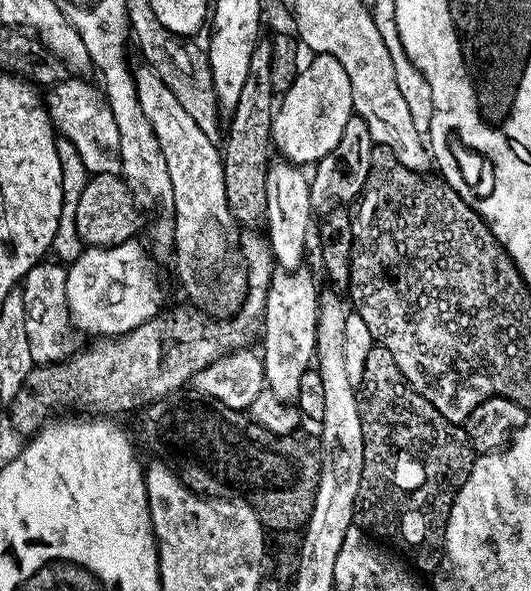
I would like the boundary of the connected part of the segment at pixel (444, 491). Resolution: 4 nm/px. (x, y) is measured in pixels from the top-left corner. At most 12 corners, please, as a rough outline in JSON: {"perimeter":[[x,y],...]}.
{"perimeter":[[373,347],[356,523],[418,573],[445,555],[469,433]]}

